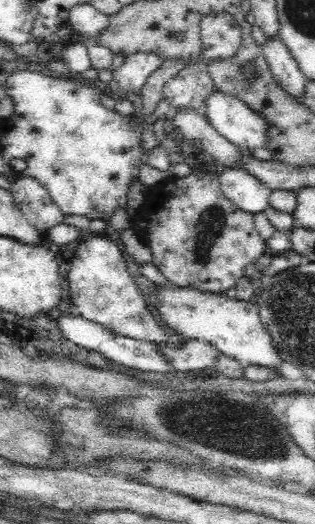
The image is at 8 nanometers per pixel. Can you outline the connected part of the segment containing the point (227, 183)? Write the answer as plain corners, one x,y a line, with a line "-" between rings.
222,168
220,174
220,186
224,196
238,206
240,210
246,210
250,214
264,212
264,208
270,204
270,196
274,190
270,190
262,180
256,176
240,170
240,168

